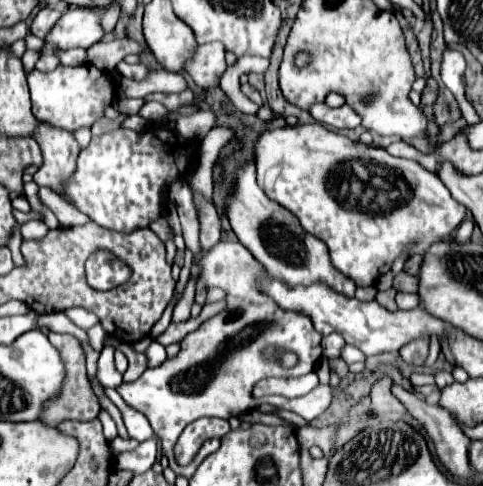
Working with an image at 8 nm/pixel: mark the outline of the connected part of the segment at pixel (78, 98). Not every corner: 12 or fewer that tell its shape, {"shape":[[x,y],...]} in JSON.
{"shape":[[95,65],[27,75],[33,115],[91,127],[115,87]]}

